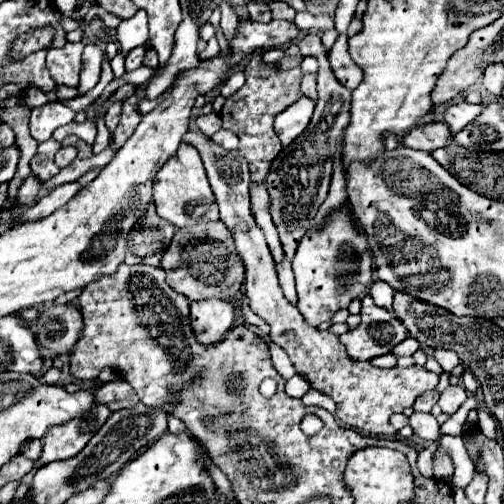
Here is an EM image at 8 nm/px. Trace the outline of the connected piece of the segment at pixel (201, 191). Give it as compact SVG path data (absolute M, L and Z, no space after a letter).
M181 143L177 153L159 169L153 183L153 199L155 199L157 213L179 229L195 227L199 223L209 223L219 219L217 203L203 169L203 161L197 149L189 143Z

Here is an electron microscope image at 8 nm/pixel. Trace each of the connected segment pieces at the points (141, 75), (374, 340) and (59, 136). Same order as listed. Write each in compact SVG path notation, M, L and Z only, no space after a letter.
M142 65L140 68L133 71L133 73L125 73L123 77L119 77L119 79L113 79L111 81L111 85L105 89L105 93L97 99L97 101L103 101L103 99L107 99L117 87L121 87L123 83L137 83L137 85L141 85L141 83L145 83L150 80L151 77L155 74L155 70L151 69L147 66Z
M371 295L363 297L361 307L361 323L343 333L343 345L351 359L367 361L377 355L391 353L397 343L407 339L409 333L401 319L393 315L393 311L385 307L377 307Z
M85 121L85 123L69 123L63 125L53 131L52 138L61 142L67 135L77 135L78 138L83 139L87 145L93 145L95 135L97 135L97 127L93 121Z

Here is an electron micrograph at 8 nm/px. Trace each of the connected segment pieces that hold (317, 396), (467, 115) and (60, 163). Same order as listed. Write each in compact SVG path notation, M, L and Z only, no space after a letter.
M309 389L309 391L301 397L301 401L303 401L305 405L317 405L317 407L323 407L323 409L335 413L335 401L333 401L329 395L325 395L325 393L317 391L317 389Z
M455 103L445 111L445 123L453 133L461 131L469 123L473 123L483 111L483 105L471 105L471 103Z
M61 147L59 151L57 151L57 155L55 155L55 163L57 163L57 167L67 167L73 159L77 157L77 149L75 147Z

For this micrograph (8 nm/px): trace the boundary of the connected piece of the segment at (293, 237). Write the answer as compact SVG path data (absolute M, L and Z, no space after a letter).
M309 33L299 43L300 53L304 56L317 57L319 71L317 71L317 103L309 127L289 145L285 147L275 159L273 169L267 175L267 191L269 191L269 207L273 223L279 231L279 239L285 251L285 257L293 261L297 245L301 237L309 231L311 221L317 215L319 205L325 201L329 191L329 181L333 173L333 157L337 149L337 139L341 139L347 123L349 123L349 105L351 105L351 91L345 89L333 75L327 51L321 45L321 35Z

